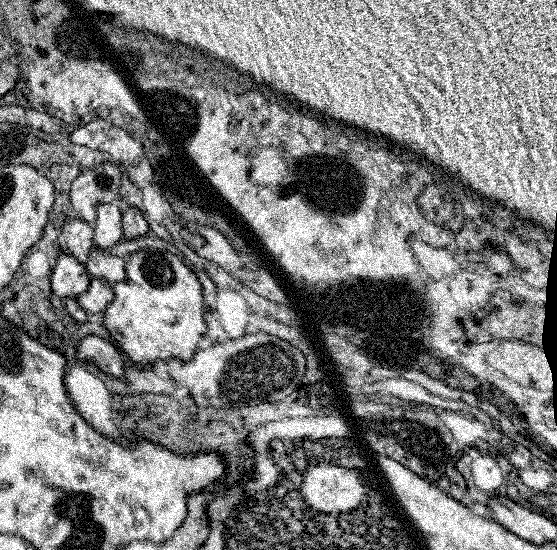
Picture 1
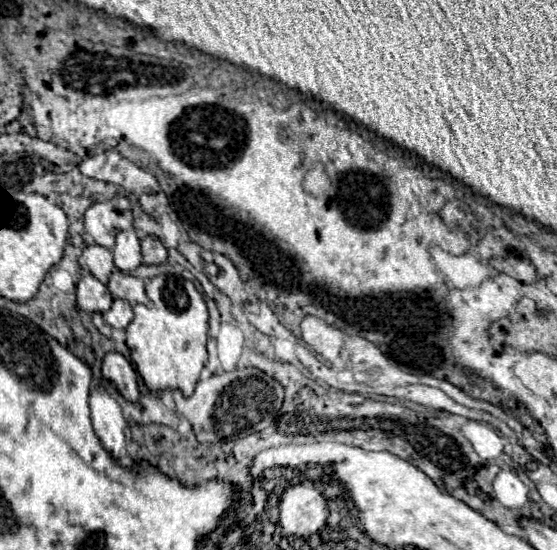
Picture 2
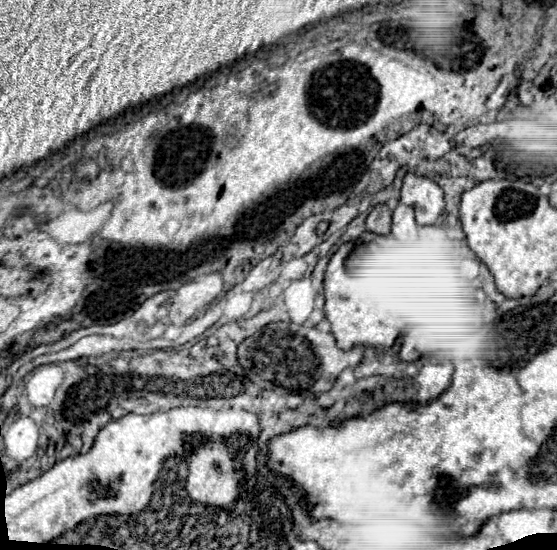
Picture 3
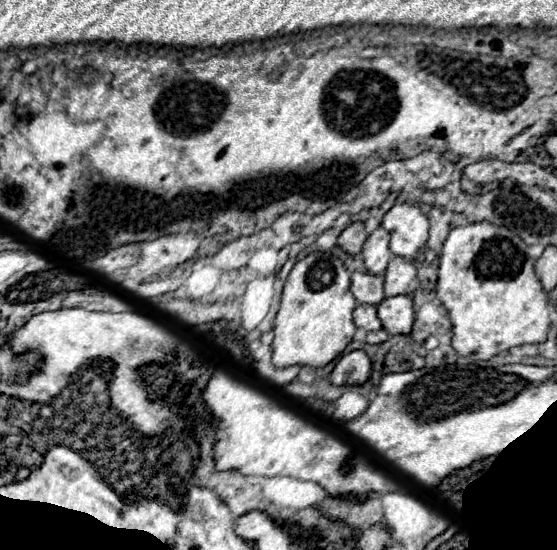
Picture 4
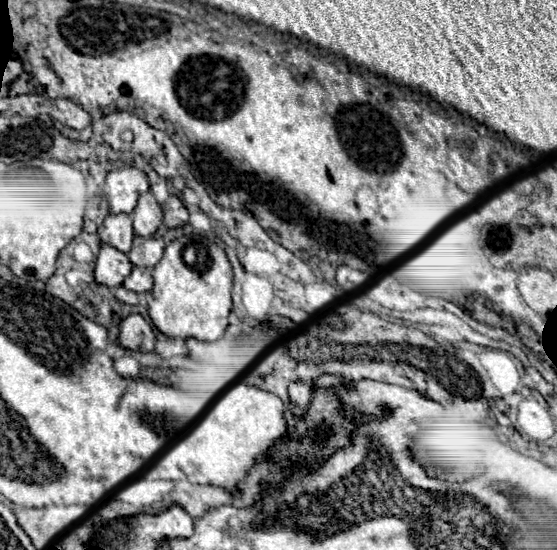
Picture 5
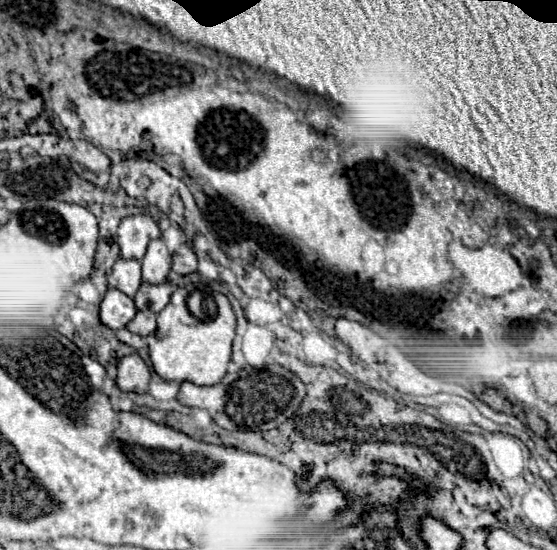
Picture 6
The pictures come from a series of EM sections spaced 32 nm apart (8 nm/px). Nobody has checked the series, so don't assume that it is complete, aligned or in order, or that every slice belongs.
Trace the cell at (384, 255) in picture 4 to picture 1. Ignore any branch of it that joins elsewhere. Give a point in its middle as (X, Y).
(109, 231)

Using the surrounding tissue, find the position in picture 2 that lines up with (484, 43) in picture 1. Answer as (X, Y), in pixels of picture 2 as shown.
(508, 78)

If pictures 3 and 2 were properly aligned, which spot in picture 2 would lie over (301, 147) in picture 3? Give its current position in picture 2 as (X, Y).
(244, 190)

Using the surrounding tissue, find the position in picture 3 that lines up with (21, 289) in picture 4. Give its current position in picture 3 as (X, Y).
(75, 404)

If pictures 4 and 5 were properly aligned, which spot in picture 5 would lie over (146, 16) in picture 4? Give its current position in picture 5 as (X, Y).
(430, 65)

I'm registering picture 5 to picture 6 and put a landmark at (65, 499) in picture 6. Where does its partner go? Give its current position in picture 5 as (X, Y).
(77, 466)

